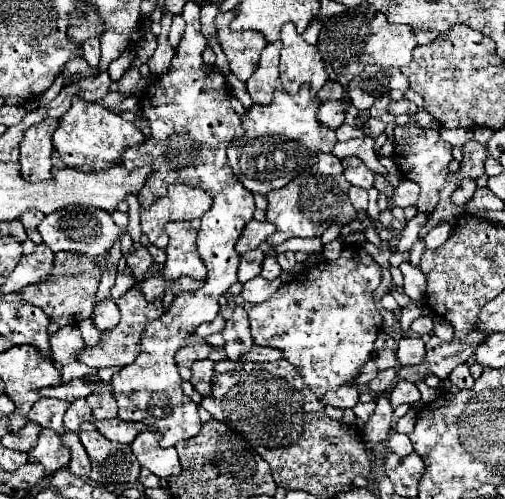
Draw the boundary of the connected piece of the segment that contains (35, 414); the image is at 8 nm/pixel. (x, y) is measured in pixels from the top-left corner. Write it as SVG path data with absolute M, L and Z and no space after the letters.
M40 398L32 410L28 412L28 420L36 422L42 428L52 428L58 436L64 432L64 412L70 406L66 400L56 400L56 398Z

